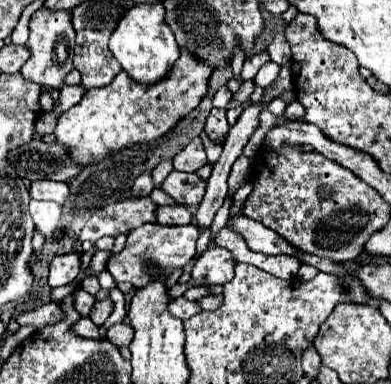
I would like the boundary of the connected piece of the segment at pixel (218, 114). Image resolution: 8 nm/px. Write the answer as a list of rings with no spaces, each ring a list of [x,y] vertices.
[[[212,107],[204,131],[206,131],[214,141],[220,141],[222,137],[228,135],[228,129],[230,129],[230,125],[228,125],[228,121],[226,121],[226,109]]]

